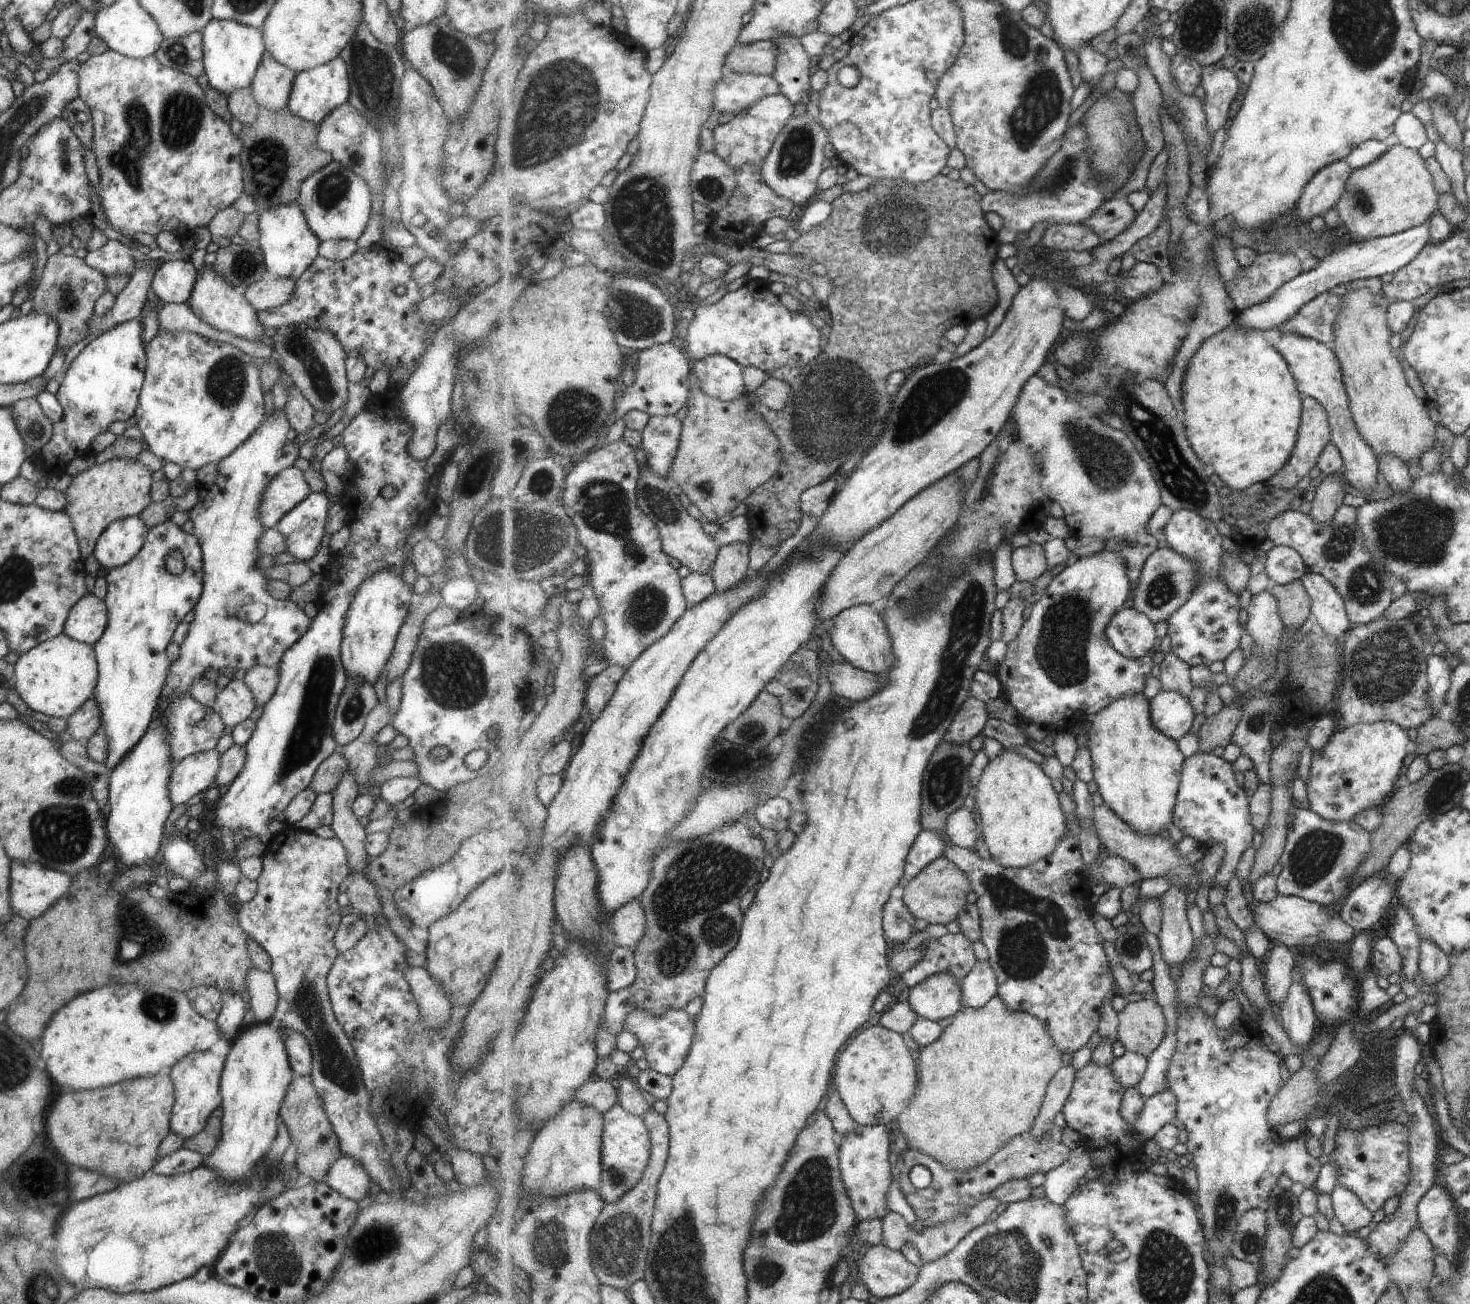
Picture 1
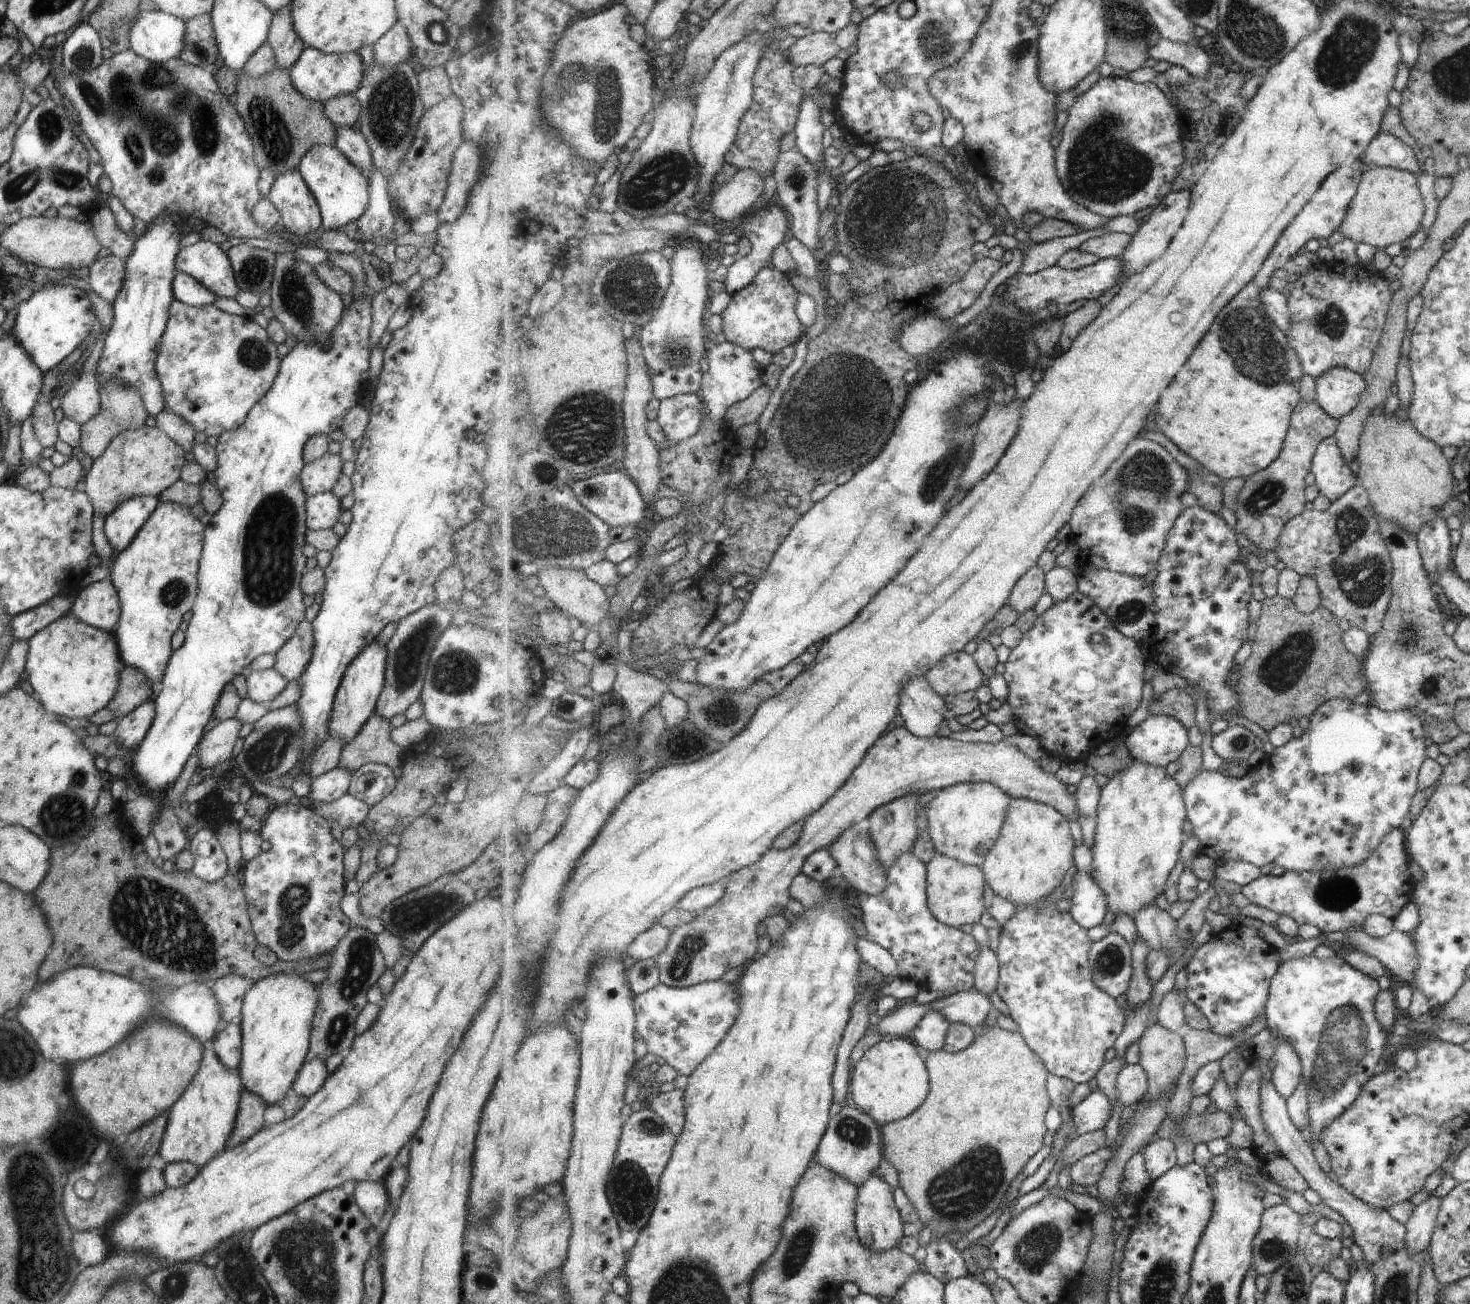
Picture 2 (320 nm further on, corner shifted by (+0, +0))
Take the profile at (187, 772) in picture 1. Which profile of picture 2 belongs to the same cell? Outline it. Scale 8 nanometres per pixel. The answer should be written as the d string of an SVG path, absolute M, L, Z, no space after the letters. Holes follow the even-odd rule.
M231 717L219 722L200 738L197 744L199 770L213 768L219 760L234 756L232 750L239 738L237 732L242 722L237 717Z

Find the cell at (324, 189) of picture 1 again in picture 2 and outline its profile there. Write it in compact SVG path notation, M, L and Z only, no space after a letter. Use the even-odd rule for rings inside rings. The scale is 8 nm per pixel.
M313 145L296 169L316 200L325 230L338 230L363 214L368 203L368 178L340 150L331 145Z

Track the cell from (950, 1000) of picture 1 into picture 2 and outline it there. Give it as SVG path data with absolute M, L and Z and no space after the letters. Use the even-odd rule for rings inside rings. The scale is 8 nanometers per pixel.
M930 1011L922 1023L912 1030L913 1040L930 1053L941 1051L945 1048L951 1026L952 1022L944 1014Z

